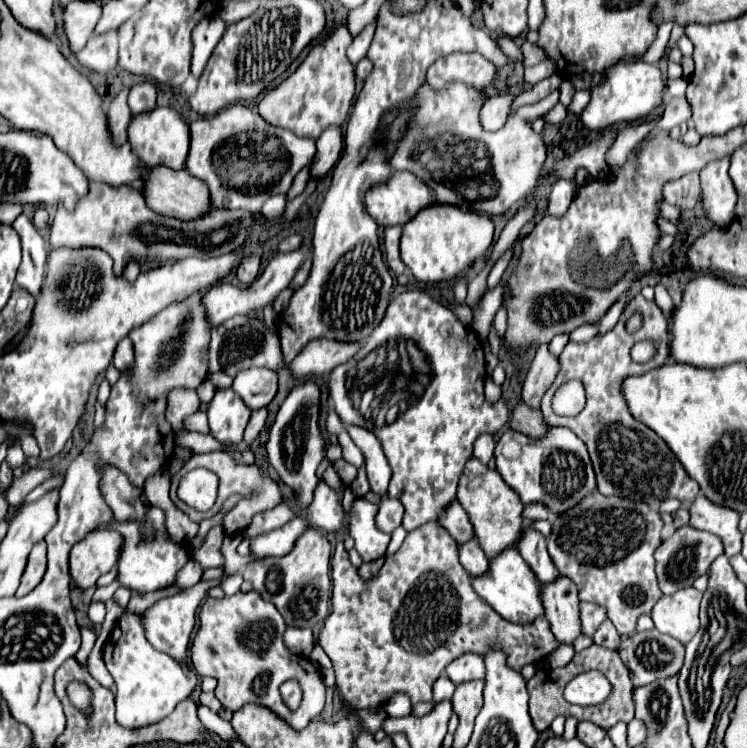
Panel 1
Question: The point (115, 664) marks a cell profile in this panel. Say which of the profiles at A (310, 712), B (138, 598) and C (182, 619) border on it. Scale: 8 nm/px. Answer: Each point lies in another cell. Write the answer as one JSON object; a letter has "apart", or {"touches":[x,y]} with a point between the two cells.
{"A":{"touches":[194,670]},"B":{"touches":[133,612]},"C":{"touches":[146,636]}}

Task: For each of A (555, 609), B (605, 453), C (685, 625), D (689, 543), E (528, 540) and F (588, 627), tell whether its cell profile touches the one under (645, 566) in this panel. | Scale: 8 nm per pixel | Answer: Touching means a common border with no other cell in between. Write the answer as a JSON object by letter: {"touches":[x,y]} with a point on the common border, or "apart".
{"A":{"touches":[575,586]},"B":{"touches":[628,499]},"C":{"touches":[655,603]},"D":{"touches":[654,567]},"E":{"touches":[551,558]},"F":{"touches":[598,604]}}

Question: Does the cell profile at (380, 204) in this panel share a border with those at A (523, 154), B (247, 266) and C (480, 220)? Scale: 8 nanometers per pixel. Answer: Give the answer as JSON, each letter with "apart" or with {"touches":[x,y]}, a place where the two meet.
{"A":{"touches":[421,180]},"B":"apart","C":{"touches":[418,212]}}

